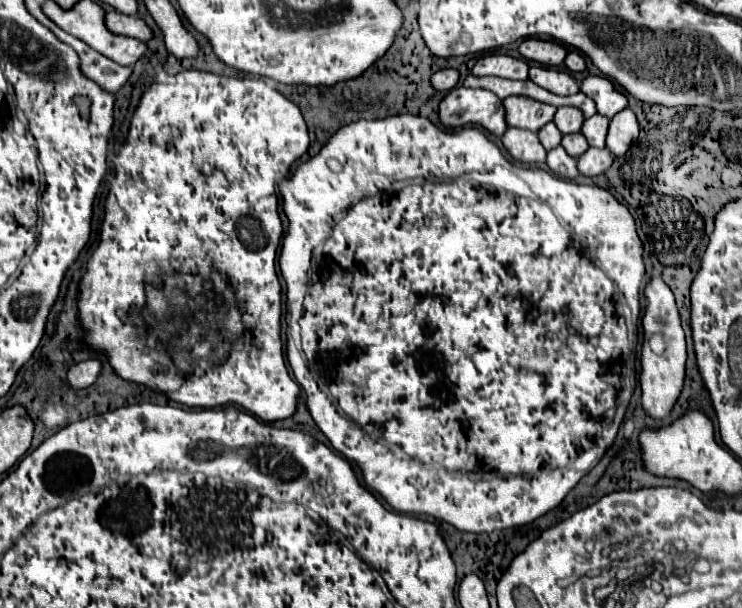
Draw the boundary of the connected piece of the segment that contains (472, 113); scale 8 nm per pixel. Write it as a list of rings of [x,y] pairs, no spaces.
[[[454,87],[440,103],[438,119],[446,129],[478,125],[488,133],[500,137],[508,125],[504,125],[504,107],[498,97],[484,89]]]

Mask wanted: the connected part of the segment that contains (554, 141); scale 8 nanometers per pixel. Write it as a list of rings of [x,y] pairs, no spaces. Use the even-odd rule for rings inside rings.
[[[548,123],[548,125],[544,125],[544,127],[538,131],[538,139],[540,139],[542,147],[544,147],[546,151],[550,151],[550,149],[554,149],[554,147],[560,145],[562,135],[560,135],[560,131],[556,129],[556,125]]]

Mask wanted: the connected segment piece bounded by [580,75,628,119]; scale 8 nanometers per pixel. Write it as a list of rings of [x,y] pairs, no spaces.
[[[586,77],[580,81],[580,93],[590,97],[596,103],[596,113],[612,119],[614,113],[622,111],[628,105],[624,93],[620,93],[606,77]]]

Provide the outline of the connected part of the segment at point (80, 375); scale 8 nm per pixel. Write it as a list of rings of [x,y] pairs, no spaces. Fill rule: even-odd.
[[[88,359],[88,361],[82,361],[82,363],[76,363],[70,367],[68,375],[66,375],[66,383],[70,389],[78,391],[78,389],[86,389],[90,387],[98,373],[100,373],[100,361],[98,359]]]

